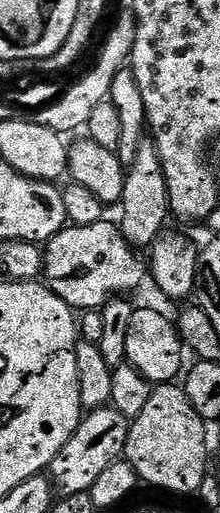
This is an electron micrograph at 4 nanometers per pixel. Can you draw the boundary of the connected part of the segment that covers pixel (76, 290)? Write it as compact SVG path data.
M102 220L86 226L66 225L54 238L44 243L44 277L55 287L74 311L101 310L114 296L125 296L147 282L147 262L116 225Z

